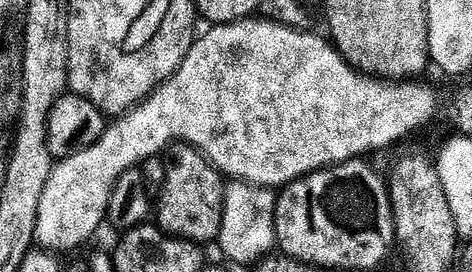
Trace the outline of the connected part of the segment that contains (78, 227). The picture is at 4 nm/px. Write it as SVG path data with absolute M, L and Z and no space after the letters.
M246 19L244 21L230 21L227 25L213 25L210 33L198 36L189 47L189 53L181 60L180 67L169 76L161 85L150 92L149 96L138 101L128 113L120 114L114 123L106 124L105 133L94 145L80 149L78 153L72 153L70 157L60 158L54 164L51 175L47 179L47 187L43 187L43 199L39 199L39 215L33 232L36 244L42 249L48 249L58 255L65 255L68 249L77 249L85 245L97 233L97 228L106 224L107 203L111 199L111 191L123 175L123 171L136 169L149 157L164 154L174 143L190 145L204 155L211 164L217 168L217 172L226 178L235 181L245 181L249 185L268 185L270 187L284 187L297 181L300 177L306 177L309 173L315 173L318 169L330 165L340 165L342 161L355 161L364 158L365 153L377 153L388 145L397 145L404 137L412 135L416 129L421 129L437 113L437 93L428 89L421 83L390 83L384 79L366 77L351 68L341 58L341 54L324 36L316 37L316 32L289 29L286 25L277 25L273 21L264 19Z

